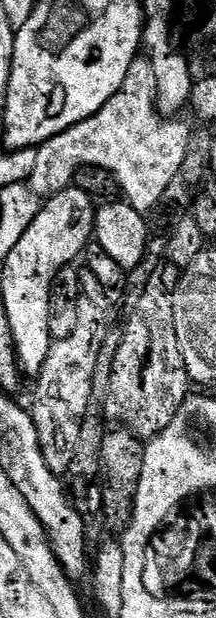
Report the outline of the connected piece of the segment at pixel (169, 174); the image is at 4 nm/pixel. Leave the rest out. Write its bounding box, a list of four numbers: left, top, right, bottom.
[28,60,191,212]

